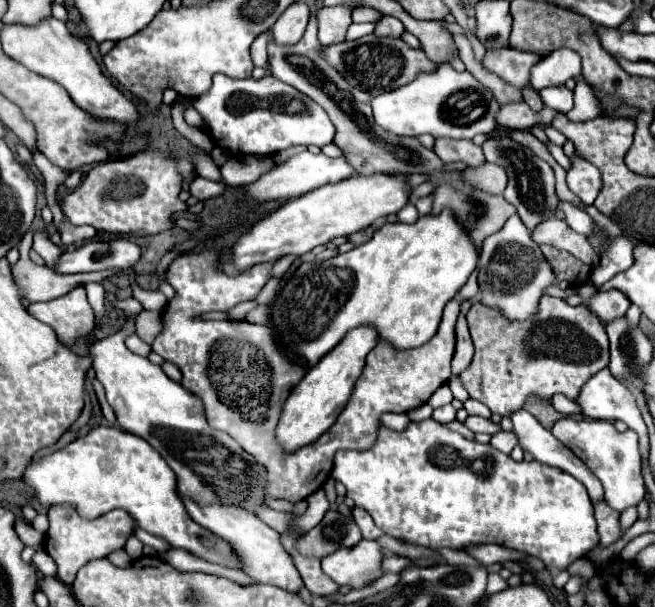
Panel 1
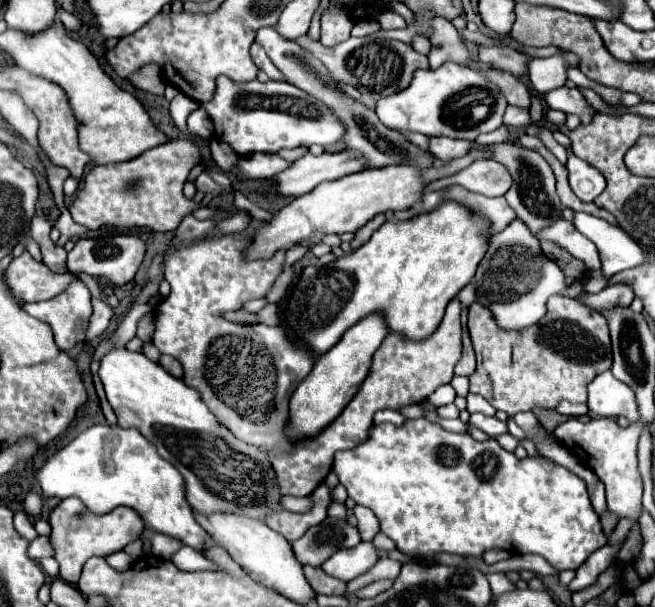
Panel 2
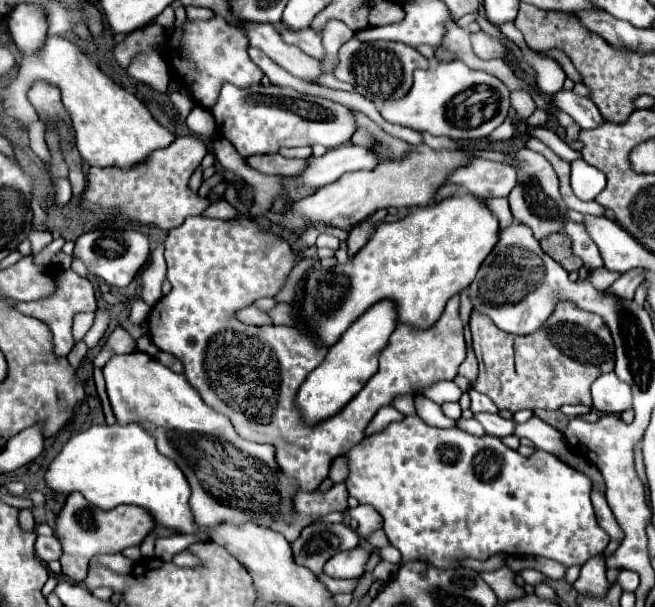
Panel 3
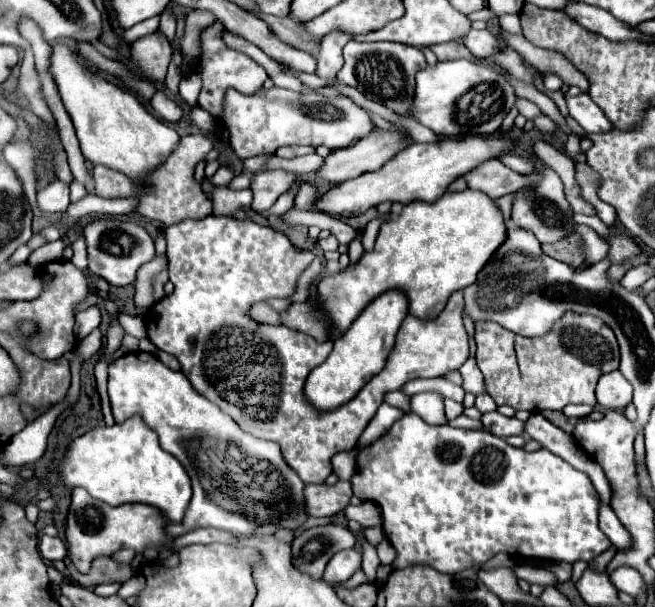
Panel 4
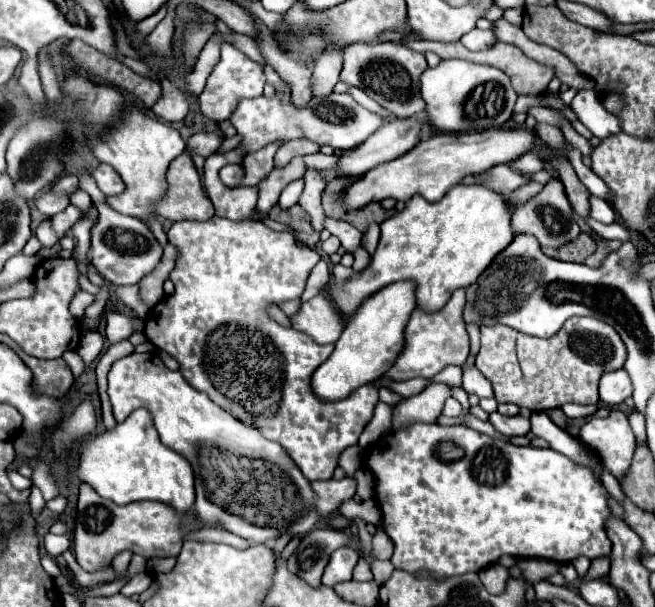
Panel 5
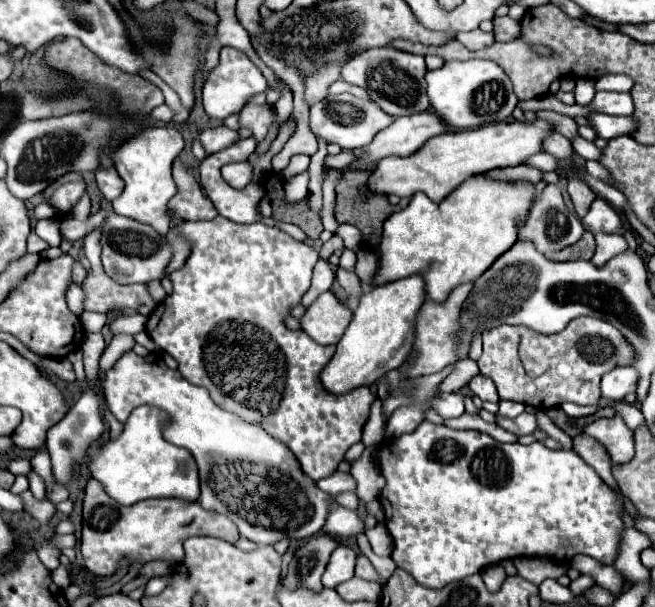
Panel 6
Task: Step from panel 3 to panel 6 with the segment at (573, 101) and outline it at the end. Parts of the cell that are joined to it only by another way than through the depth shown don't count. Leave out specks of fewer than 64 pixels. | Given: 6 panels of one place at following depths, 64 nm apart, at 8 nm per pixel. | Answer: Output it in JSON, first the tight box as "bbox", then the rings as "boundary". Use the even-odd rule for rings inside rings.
{"bbox":[576,80,638,140],"boundary":[[[576,80],[576,104],[588,106],[594,98],[594,82],[592,80]],[[596,112],[590,116],[590,122],[592,122],[596,134],[606,140],[616,138],[616,136],[624,136],[624,134],[630,136],[638,128],[638,122],[634,116],[608,116],[608,114]]]}

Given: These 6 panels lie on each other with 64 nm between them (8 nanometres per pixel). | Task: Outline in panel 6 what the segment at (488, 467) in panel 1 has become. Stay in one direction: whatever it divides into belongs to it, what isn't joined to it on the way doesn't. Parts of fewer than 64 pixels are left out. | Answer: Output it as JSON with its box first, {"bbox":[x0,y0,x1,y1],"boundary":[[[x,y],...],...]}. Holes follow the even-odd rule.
{"bbox":[378,422,624,588],"boundary":[[[422,422],[414,432],[402,434],[400,438],[392,440],[390,446],[382,446],[378,454],[378,462],[382,466],[386,486],[382,490],[382,508],[386,514],[386,528],[394,540],[394,550],[392,550],[392,560],[398,564],[398,568],[410,572],[420,584],[426,588],[444,588],[444,584],[464,580],[472,574],[482,572],[484,568],[498,564],[508,558],[518,558],[518,556],[544,556],[544,558],[554,558],[560,562],[568,562],[576,554],[586,554],[596,558],[602,564],[612,564],[616,560],[616,552],[620,550],[620,534],[624,532],[624,522],[622,522],[622,510],[624,504],[620,500],[620,494],[612,490],[592,466],[588,466],[574,450],[550,450],[540,442],[534,442],[530,446],[522,444],[502,444],[496,442],[492,436],[476,430],[452,430],[446,426],[438,426],[432,422]]]}

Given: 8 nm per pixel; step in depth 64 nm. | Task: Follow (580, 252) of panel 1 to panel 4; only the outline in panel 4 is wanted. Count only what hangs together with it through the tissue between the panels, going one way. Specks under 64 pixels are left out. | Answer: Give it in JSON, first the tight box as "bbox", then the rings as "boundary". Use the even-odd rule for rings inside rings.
{"bbox":[576,226,608,264],"boundary":[[[576,226],[576,232],[584,238],[584,254],[590,264],[600,262],[608,254],[608,242],[604,238],[600,238],[592,228]]]}

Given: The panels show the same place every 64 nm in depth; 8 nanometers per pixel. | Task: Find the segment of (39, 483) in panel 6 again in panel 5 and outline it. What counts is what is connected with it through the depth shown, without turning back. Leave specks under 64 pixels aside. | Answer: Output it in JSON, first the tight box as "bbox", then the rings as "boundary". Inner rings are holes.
{"bbox":[30,486,46,516],"boundary":[[[32,486],[30,490],[32,490],[32,494],[30,494],[30,510],[32,510],[32,516],[38,516],[40,510],[44,508],[46,500],[42,498],[42,492],[40,492],[38,486]]]}

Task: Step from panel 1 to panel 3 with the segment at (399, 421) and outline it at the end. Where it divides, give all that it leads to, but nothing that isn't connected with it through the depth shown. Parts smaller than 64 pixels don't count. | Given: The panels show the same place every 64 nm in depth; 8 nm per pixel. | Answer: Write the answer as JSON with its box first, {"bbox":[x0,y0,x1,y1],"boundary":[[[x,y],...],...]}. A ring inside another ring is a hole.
{"bbox":[366,406,404,434],"boundary":[[[382,406],[382,408],[376,412],[376,416],[372,418],[372,422],[368,424],[366,432],[368,432],[368,434],[380,432],[380,428],[386,428],[388,424],[398,422],[398,420],[402,420],[402,418],[404,418],[404,414],[400,414],[394,406]]]}

